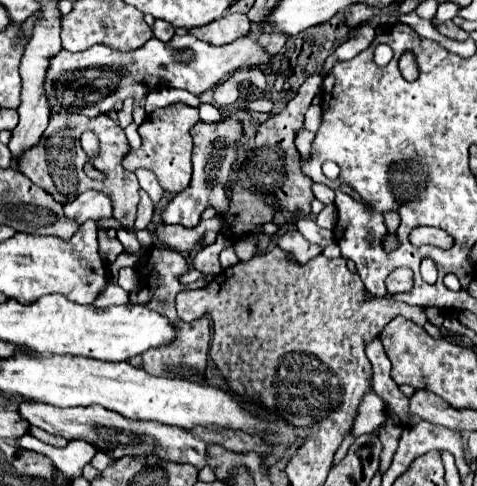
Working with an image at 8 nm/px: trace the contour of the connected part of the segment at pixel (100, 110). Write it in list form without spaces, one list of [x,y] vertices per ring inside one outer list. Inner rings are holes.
[[[189,34],[175,36],[167,44],[157,38],[151,38],[143,48],[133,52],[119,52],[97,44],[91,50],[77,54],[61,50],[55,58],[51,58],[51,66],[45,78],[45,92],[49,98],[51,112],[75,112],[93,118],[111,112],[115,102],[123,102],[125,98],[141,100],[151,90],[157,90],[161,86],[181,88],[199,96],[205,90],[217,86],[221,78],[233,74],[237,68],[269,64],[271,58],[273,56],[269,56],[265,48],[261,48],[249,36],[243,36],[223,46],[211,46],[207,42],[195,40]],[[185,48],[191,48],[195,52],[195,58],[189,64],[179,64],[177,54]]]

